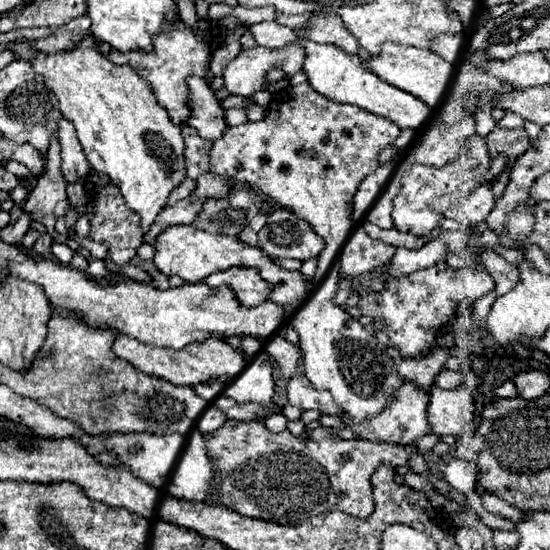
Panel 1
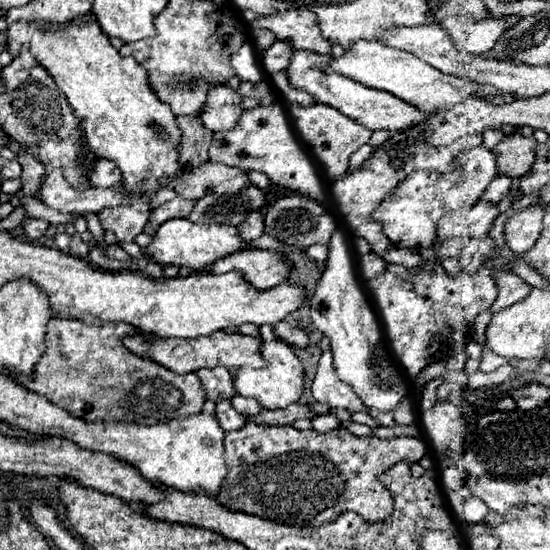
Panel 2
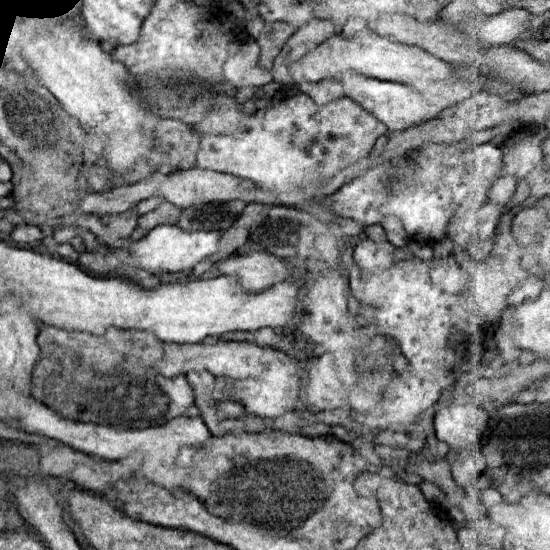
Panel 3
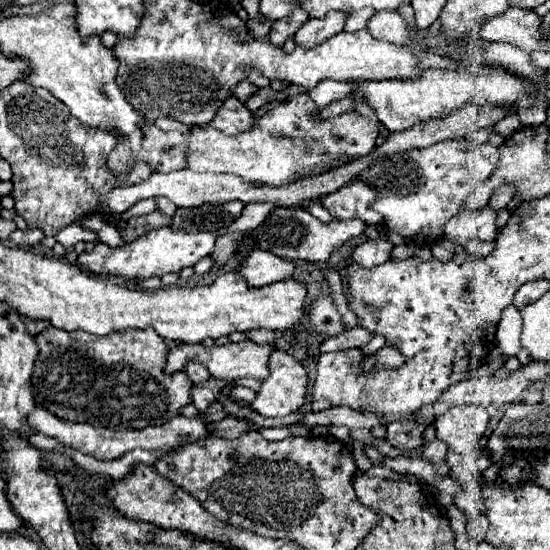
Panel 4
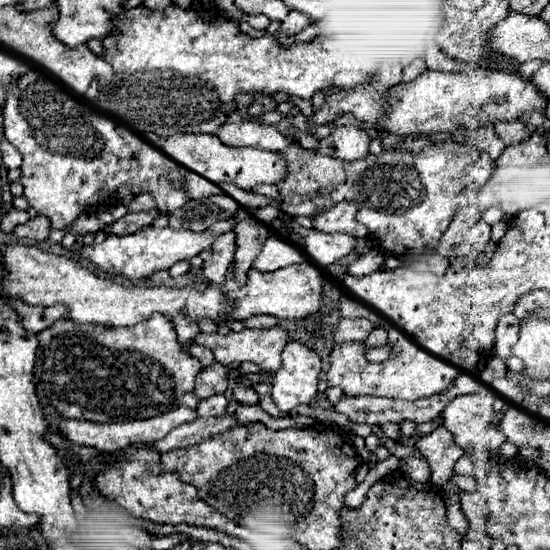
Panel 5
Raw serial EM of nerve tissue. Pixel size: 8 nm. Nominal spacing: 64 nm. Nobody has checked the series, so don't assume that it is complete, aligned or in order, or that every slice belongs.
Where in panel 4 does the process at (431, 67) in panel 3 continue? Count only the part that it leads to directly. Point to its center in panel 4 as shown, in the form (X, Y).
(183, 64)

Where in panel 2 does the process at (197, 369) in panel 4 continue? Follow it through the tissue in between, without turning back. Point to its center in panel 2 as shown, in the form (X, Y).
(218, 383)

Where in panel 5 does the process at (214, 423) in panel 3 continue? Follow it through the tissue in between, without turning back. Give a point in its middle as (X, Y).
(210, 381)

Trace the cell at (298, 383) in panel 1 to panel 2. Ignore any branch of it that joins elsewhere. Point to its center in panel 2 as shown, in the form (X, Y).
(327, 388)

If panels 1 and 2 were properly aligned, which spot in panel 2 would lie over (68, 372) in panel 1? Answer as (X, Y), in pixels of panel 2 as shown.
(66, 364)

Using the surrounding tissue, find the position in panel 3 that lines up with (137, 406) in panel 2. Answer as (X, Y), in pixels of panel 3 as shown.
(129, 410)

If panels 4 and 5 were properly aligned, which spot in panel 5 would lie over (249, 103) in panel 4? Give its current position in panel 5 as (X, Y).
(243, 112)

